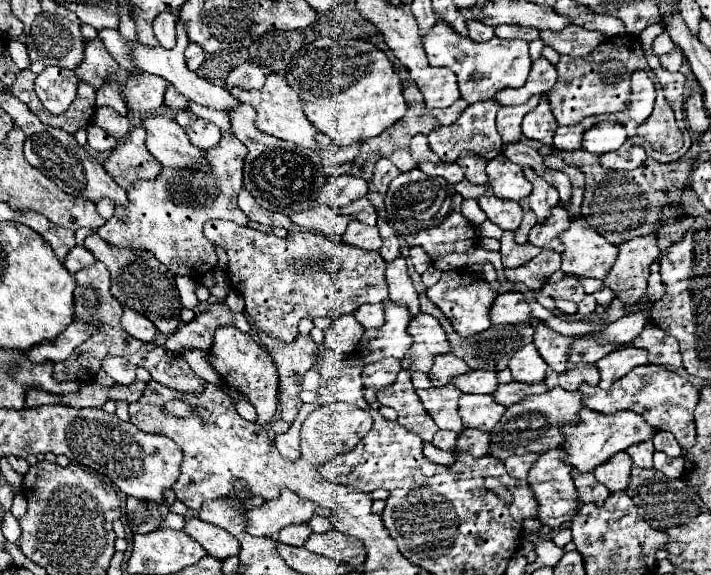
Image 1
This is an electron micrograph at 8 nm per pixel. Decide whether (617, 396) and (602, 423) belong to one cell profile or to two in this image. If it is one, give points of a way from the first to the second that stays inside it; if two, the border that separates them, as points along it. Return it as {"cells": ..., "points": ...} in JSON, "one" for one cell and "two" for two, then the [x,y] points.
{"cells":"two","points":[[584,407],[603,414],[614,414],[618,411],[632,410],[641,415],[656,431]]}

